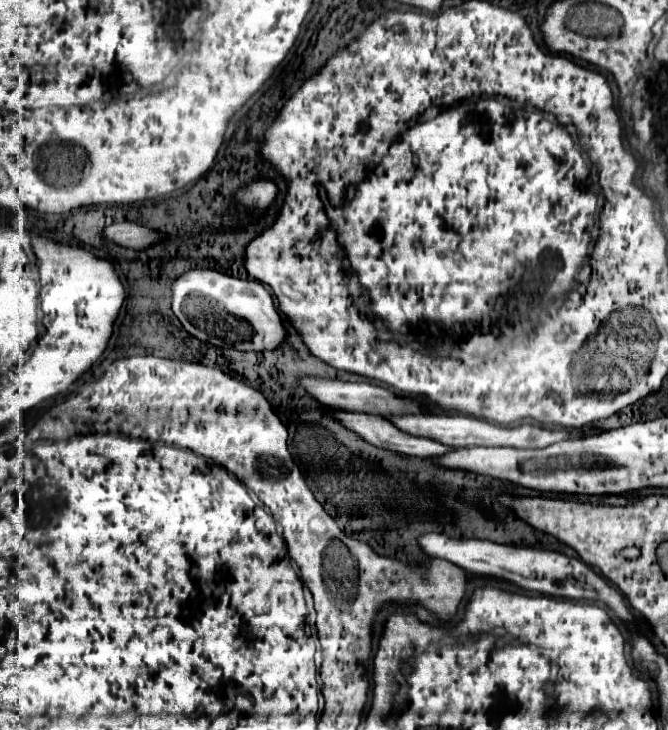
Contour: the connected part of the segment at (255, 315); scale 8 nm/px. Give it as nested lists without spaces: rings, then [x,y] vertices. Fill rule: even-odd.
[[[190,269],[176,277],[172,283],[172,311],[192,337],[212,345],[226,343],[238,351],[264,351],[276,349],[284,341],[282,319],[274,307],[270,293],[258,281],[242,281],[212,269]],[[192,293],[208,295],[208,301],[204,299],[204,317],[200,303],[196,303],[192,311],[186,311],[186,301]],[[206,313],[212,317],[206,317]]]

